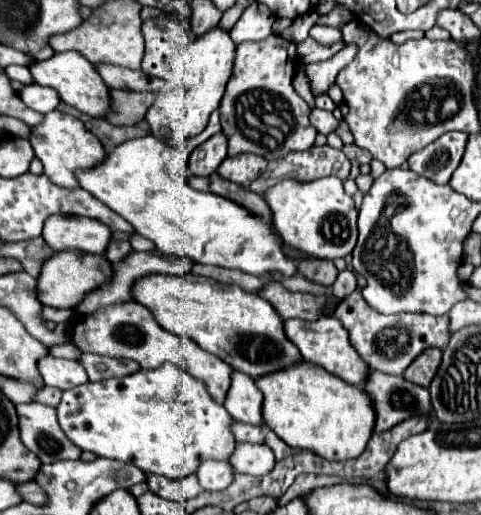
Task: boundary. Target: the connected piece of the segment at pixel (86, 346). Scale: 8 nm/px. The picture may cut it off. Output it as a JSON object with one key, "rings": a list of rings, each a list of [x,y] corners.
{"rings":[[[125,301],[123,305],[109,305],[107,309],[101,309],[99,313],[89,313],[85,317],[79,317],[71,323],[71,341],[85,353],[97,353],[107,357],[119,357],[119,359],[133,359],[141,365],[141,369],[157,369],[163,363],[173,363],[179,369],[191,373],[197,379],[203,379],[207,385],[207,391],[211,397],[219,403],[223,403],[227,389],[231,385],[231,367],[221,361],[219,357],[203,351],[195,341],[187,337],[179,337],[171,331],[165,331],[157,325],[151,311],[147,311],[143,305],[135,301]]]}

